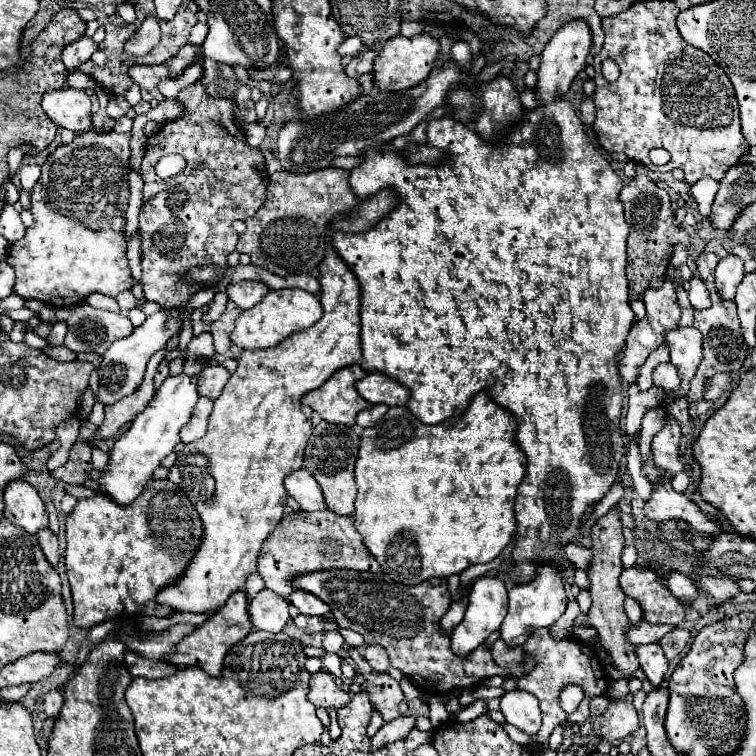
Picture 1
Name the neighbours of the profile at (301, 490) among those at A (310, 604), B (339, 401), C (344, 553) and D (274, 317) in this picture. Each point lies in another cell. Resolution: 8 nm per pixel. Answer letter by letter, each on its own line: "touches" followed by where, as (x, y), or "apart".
A: apart
B: apart
C: touches (313, 511)
D: apart

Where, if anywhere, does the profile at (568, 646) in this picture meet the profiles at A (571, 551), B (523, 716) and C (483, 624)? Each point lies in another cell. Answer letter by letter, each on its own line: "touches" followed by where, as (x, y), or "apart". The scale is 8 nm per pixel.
A: apart
B: touches (538, 704)
C: apart

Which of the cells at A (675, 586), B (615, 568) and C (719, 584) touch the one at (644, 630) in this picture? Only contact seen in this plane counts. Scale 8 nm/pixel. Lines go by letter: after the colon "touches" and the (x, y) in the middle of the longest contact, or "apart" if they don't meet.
A: apart
B: touches (626, 638)
C: apart

